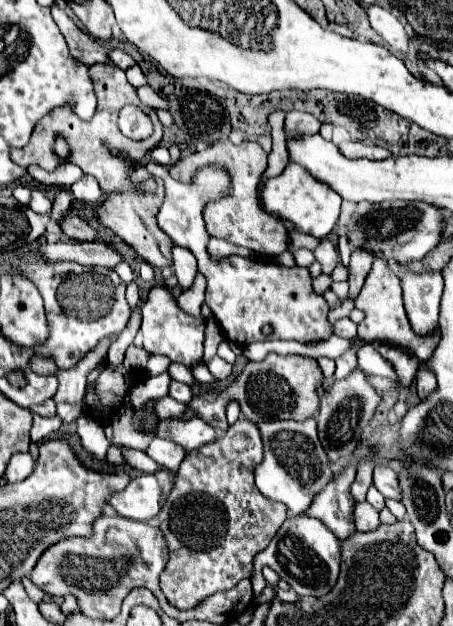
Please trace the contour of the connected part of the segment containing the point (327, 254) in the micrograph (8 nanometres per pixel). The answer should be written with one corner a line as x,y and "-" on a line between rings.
322,239
322,243
318,245
318,249
314,251
316,259
322,263
322,271
330,273
338,263
340,263
340,253
338,247
330,241
330,239

